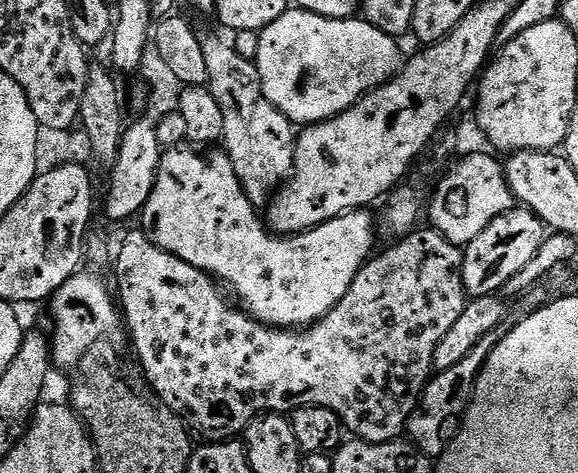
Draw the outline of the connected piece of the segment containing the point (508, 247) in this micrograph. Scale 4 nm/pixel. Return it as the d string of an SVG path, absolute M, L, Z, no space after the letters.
M524 207L508 209L487 226L470 245L464 246L465 292L470 298L491 297L500 294L508 281L524 274L529 264L537 257L541 244L545 242L547 230L545 224Z

